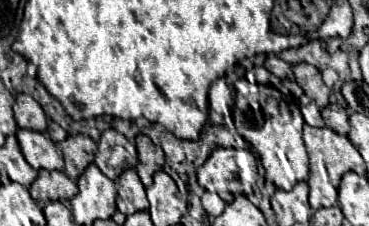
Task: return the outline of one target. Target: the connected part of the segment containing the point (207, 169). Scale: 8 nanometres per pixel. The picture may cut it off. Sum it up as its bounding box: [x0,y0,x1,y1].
[197,147,241,203]

